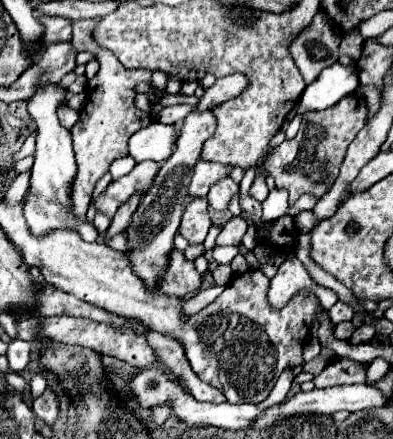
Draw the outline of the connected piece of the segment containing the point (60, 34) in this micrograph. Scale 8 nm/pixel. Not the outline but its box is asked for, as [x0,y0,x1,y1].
[39,16,71,48]

